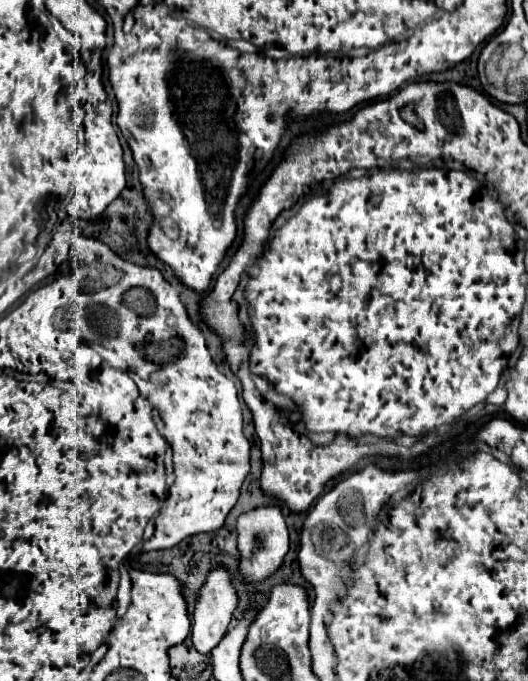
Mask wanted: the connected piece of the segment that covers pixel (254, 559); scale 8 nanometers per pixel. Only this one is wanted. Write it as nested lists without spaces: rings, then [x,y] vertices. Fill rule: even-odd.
[[[263,506],[249,510],[239,516],[237,520],[239,530],[239,552],[241,552],[241,564],[239,570],[247,582],[259,582],[271,576],[283,562],[283,556],[289,550],[289,530],[285,526],[285,518],[281,514],[279,506]]]

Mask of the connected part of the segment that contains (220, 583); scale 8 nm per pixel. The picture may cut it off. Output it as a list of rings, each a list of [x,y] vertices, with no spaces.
[[[215,566],[213,570],[209,570],[203,586],[199,588],[195,612],[193,612],[191,638],[193,638],[195,650],[209,654],[219,644],[219,640],[225,636],[225,632],[229,628],[229,622],[237,610],[237,604],[239,604],[239,594],[237,594],[237,588],[231,580],[231,572],[225,566]]]

